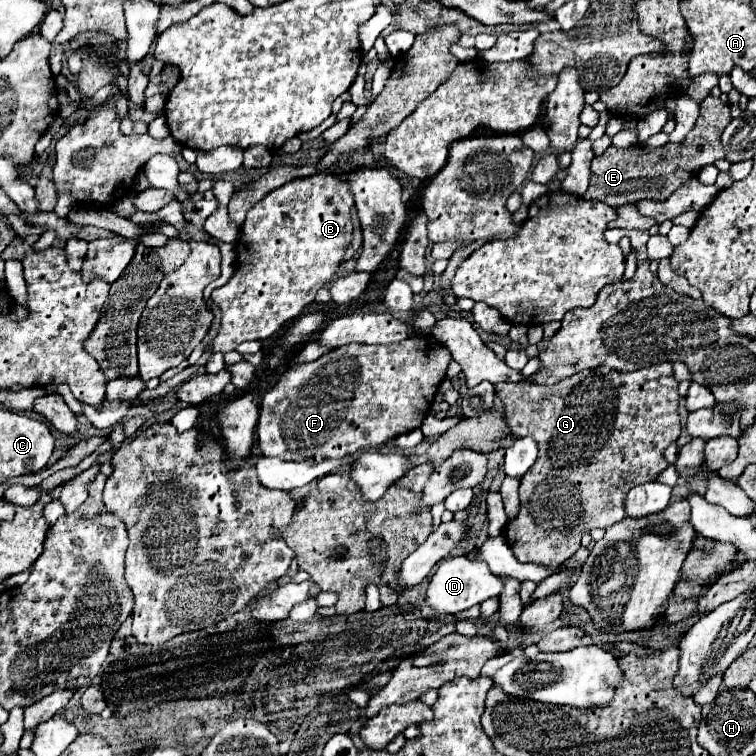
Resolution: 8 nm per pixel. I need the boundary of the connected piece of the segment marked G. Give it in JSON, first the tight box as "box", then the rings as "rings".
{"box":[495,363,681,569],"rings":[[[671,363],[651,365],[633,373],[619,373],[603,365],[585,369],[557,385],[537,385],[527,381],[495,385],[497,395],[505,403],[505,415],[513,435],[531,435],[539,445],[535,465],[521,477],[519,517],[502,533],[519,562],[545,565],[551,569],[559,567],[581,547],[583,533],[597,527],[607,529],[625,517],[623,495],[635,485],[657,481],[659,473],[669,467],[663,453],[681,435],[677,413],[681,397],[677,385]]]}

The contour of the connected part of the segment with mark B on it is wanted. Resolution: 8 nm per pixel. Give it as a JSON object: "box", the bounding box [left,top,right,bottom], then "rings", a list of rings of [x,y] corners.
{"box":[211,173,353,353],"rings":[[[315,173],[271,191],[247,213],[237,239],[237,271],[223,287],[211,293],[211,299],[221,307],[221,329],[211,343],[213,351],[227,353],[243,341],[267,339],[285,323],[297,319],[315,301],[315,293],[337,275],[345,249],[351,243],[351,207],[353,195],[349,183],[343,183],[331,173]]]}

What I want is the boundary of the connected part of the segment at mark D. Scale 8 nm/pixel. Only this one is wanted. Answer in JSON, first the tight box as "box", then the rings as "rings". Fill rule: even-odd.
{"box":[427,557,503,615],"rings":[[[453,557],[439,563],[439,569],[427,587],[427,603],[439,613],[455,615],[477,603],[483,603],[489,597],[497,597],[501,591],[503,591],[501,579],[489,571],[485,561],[471,561],[469,557]]]}

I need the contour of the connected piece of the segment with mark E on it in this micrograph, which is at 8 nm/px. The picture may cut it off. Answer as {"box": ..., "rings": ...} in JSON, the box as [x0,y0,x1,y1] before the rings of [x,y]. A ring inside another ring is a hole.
{"box":[585,97,731,207],"rings":[[[707,97],[701,103],[701,113],[695,127],[689,131],[683,143],[679,145],[667,143],[651,153],[645,153],[641,145],[627,149],[617,149],[611,145],[601,157],[595,157],[591,161],[591,183],[589,189],[585,191],[585,199],[601,201],[611,207],[621,207],[627,203],[635,203],[639,199],[651,199],[651,201],[667,199],[687,179],[695,177],[701,167],[725,159],[721,133],[725,131],[729,121],[731,121],[729,105],[717,97]]]}

